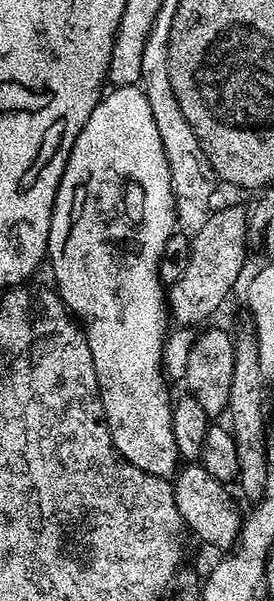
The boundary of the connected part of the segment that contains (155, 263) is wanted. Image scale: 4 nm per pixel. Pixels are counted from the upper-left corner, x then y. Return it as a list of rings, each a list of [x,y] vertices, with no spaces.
[[[143,87],[112,88],[105,91],[94,106],[90,118],[86,118],[86,126],[82,126],[82,130],[68,155],[66,170],[62,174],[54,198],[46,260],[49,265],[52,263],[52,276],[56,279],[55,291],[64,301],[69,312],[82,325],[84,335],[88,337],[90,354],[94,362],[94,370],[98,378],[100,397],[104,407],[104,422],[110,430],[112,444],[123,460],[138,466],[138,470],[146,470],[147,472],[152,469],[152,360],[162,360],[165,337],[170,332],[170,309],[166,303],[166,288],[160,278],[160,263],[165,258],[164,251],[167,240],[178,228],[175,208],[178,208],[178,201],[172,191],[170,166],[166,162],[166,150],[162,150],[162,138],[158,135],[158,126],[154,126],[154,114],[150,110],[150,102],[146,102]]]

